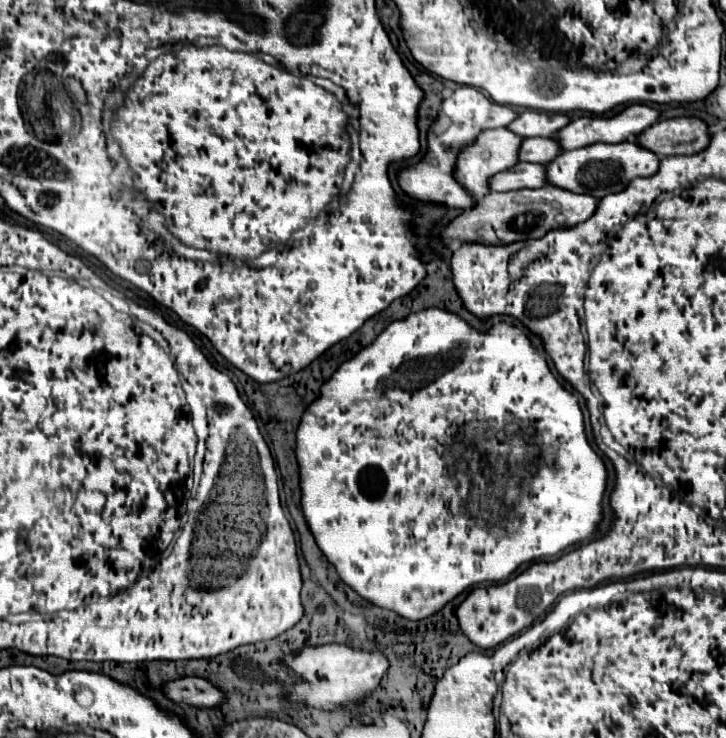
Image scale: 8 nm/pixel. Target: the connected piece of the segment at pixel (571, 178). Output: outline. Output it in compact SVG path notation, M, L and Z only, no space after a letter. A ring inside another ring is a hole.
M619 142L619 144L591 144L585 148L559 152L555 160L547 164L547 184L555 184L557 188L567 188L569 192L591 194L595 198L605 198L607 194L621 192L631 180L631 162L639 164L639 176L653 176L659 166L659 158L637 146L635 142ZM633 144L633 156L631 156Z

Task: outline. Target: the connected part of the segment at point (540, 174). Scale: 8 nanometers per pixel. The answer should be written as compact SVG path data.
M515 164L507 172L499 172L491 180L491 192L509 192L521 188L541 188L545 184L545 166L543 164Z

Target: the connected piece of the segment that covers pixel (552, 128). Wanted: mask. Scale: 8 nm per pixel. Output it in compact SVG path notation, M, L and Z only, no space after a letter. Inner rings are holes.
M523 110L519 116L507 126L507 130L515 132L517 136L523 138L533 138L533 136L543 136L549 138L557 130L561 130L569 122L569 116L565 114L547 114L545 112L535 112L535 110Z

